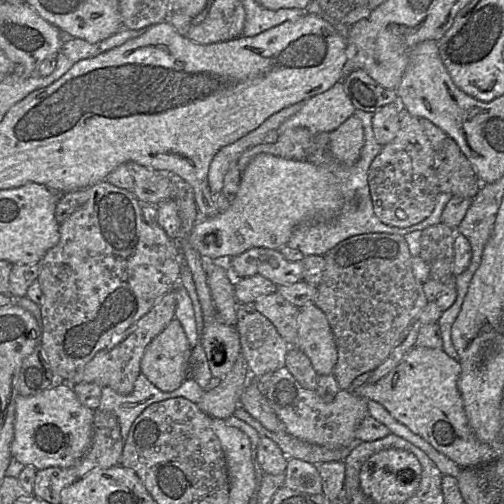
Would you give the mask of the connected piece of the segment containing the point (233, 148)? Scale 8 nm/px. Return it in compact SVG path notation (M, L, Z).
M305 101L298 102L267 118L259 127L241 137L234 143L221 148L212 159L208 182L213 195L222 193L224 177L232 164L237 163L242 153L247 149L262 143L267 134L276 130L286 119L301 110Z

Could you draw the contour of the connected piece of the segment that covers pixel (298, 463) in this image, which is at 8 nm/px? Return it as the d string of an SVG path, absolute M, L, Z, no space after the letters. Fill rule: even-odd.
M290 458L284 474L284 487L309 495L322 493L318 465L298 458Z

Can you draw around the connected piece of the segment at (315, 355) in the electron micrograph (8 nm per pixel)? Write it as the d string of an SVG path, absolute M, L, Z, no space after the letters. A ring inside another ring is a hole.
M316 304L300 308L296 345L310 359L318 375L333 374L338 353L335 338L325 313Z

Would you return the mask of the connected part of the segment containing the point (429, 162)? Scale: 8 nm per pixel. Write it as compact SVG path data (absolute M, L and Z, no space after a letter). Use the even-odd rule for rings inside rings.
M400 108L396 137L381 148L368 170L368 185L376 217L384 224L406 228L432 213L439 193L436 153L423 132L420 119Z

